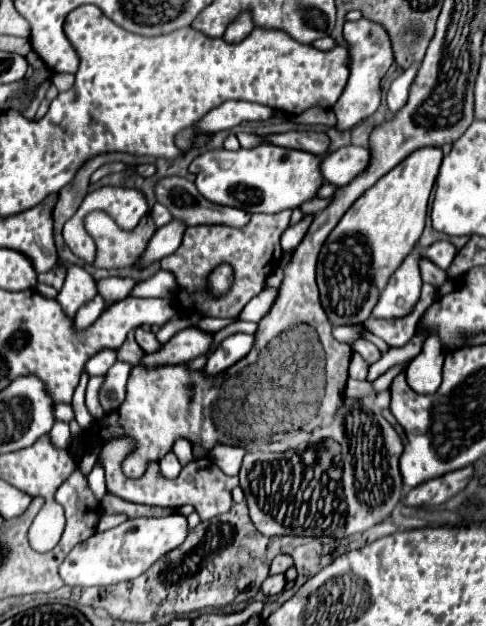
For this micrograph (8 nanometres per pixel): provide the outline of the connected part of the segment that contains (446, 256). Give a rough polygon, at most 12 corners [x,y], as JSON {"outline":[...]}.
{"outline":[[439,240],[425,256],[447,270],[457,254],[449,240]]}

